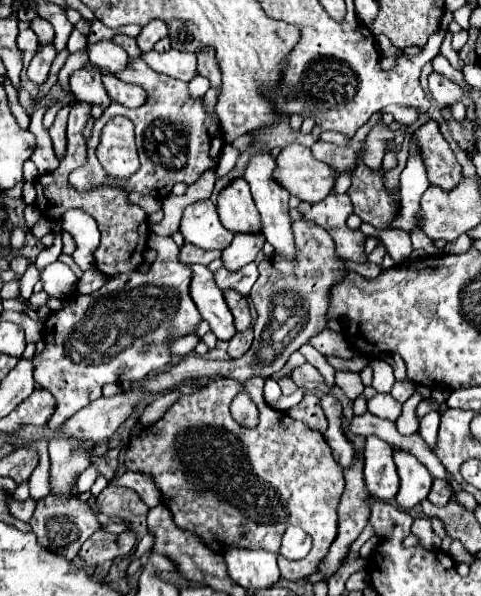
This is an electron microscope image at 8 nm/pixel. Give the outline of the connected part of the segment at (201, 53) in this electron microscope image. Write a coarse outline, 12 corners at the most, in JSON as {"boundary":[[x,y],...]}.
{"boundary":[[211,47],[197,51],[197,71],[221,87],[221,71]]}

